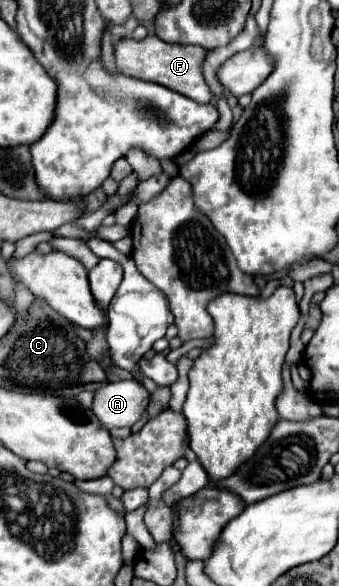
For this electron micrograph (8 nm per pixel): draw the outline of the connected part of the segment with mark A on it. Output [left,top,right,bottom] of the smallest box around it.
[93,380,149,430]

